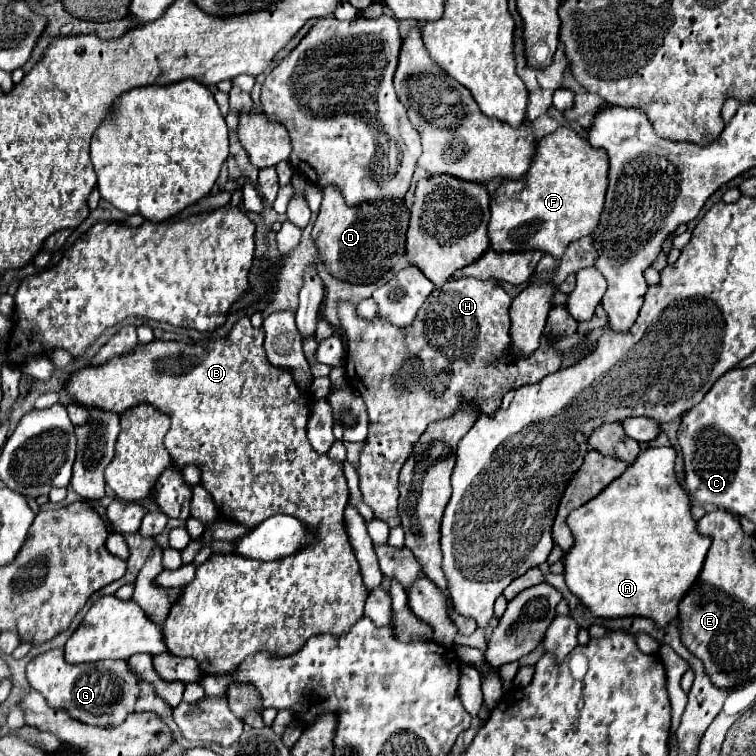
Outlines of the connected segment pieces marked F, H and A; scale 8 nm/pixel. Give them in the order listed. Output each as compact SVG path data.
M565 126L541 138L535 148L527 176L523 180L505 180L491 198L487 234L497 254L541 250L561 258L571 242L589 236L597 228L609 164L605 152L595 150L585 138Z
M475 278L451 280L441 290L435 290L419 308L415 322L405 328L399 328L379 316L373 320L365 320L355 312L355 304L351 302L341 300L337 304L341 328L347 336L347 364L345 364L345 374L349 374L347 384L353 386L355 390L361 390L369 414L369 434L363 442L363 450L359 452L359 464L357 464L359 488L363 492L365 504L369 504L371 510L375 512L375 518L385 520L391 528L401 524L397 508L397 498L399 498L397 482L401 466L407 462L415 442L421 438L421 434L431 422L453 416L459 410L461 402L473 402L477 406L477 414L493 416L501 406L503 396L511 388L535 384L545 376L553 374L557 368L561 368L563 356L555 348L555 342L545 336L541 337L537 350L525 356L525 360L523 358L509 360L507 356L511 346L509 306L511 306L511 296L501 286L497 286L495 280L481 282Z
M671 446L643 450L625 474L613 480L613 484L609 484L599 496L569 514L567 524L575 536L575 548L563 556L565 582L593 616L641 616L653 620L657 628L665 628L677 618L679 602L699 578L711 538L697 532L697 520L691 514L691 500L675 476L675 458L677 452Z

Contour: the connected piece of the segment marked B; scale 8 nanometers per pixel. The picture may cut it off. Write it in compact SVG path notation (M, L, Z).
M241 318L231 334L223 340L209 340L209 342L195 342L195 344L183 344L183 342L161 342L161 340L153 340L149 344L139 344L135 346L131 352L123 354L123 356L115 356L111 360L107 360L101 366L87 366L81 368L77 372L69 374L69 380L65 382L65 390L69 392L73 402L79 402L81 406L87 408L99 408L99 410L107 410L107 412L115 412L115 414L123 414L125 410L139 406L139 404L151 404L153 408L157 408L159 412L167 414L171 418L171 430L167 432L167 442L165 448L169 450L173 462L183 468L187 464L197 464L201 466L201 486L213 496L217 508L221 510L219 514L223 518L235 520L247 528L255 528L257 524L261 524L263 520L267 520L269 516L275 514L291 514L303 522L307 522L311 528L315 528L317 534L317 542L299 550L297 554L289 556L289 558L281 558L281 560L273 560L273 562L259 562L259 560L249 560L239 554L212 554L207 562L203 562L201 566L197 566L197 574L193 578L191 584L187 584L183 588L183 596L179 598L179 602L171 608L165 624L163 624L163 634L165 634L165 644L169 648L171 654L175 656L191 656L199 662L199 668L203 674L227 674L233 668L237 668L239 662L245 660L245 656L267 650L267 652L275 652L275 654L293 654L297 652L311 636L317 634L335 634L341 636L345 632L349 632L349 628L363 616L363 606L367 600L369 590L363 584L361 578L361 570L359 564L353 556L353 548L347 542L349 538L345 536L345 526L343 526L343 512L349 500L349 490L347 490L347 480L343 476L343 466L339 462L329 460L329 456L321 456L317 454L309 440L307 440L307 420L309 420L309 412L311 412L311 394L309 390L301 390L297 388L291 372L275 368L273 364L269 364L267 356L265 356L265 348L263 348L263 338L265 332L261 328L253 328L249 318Z

